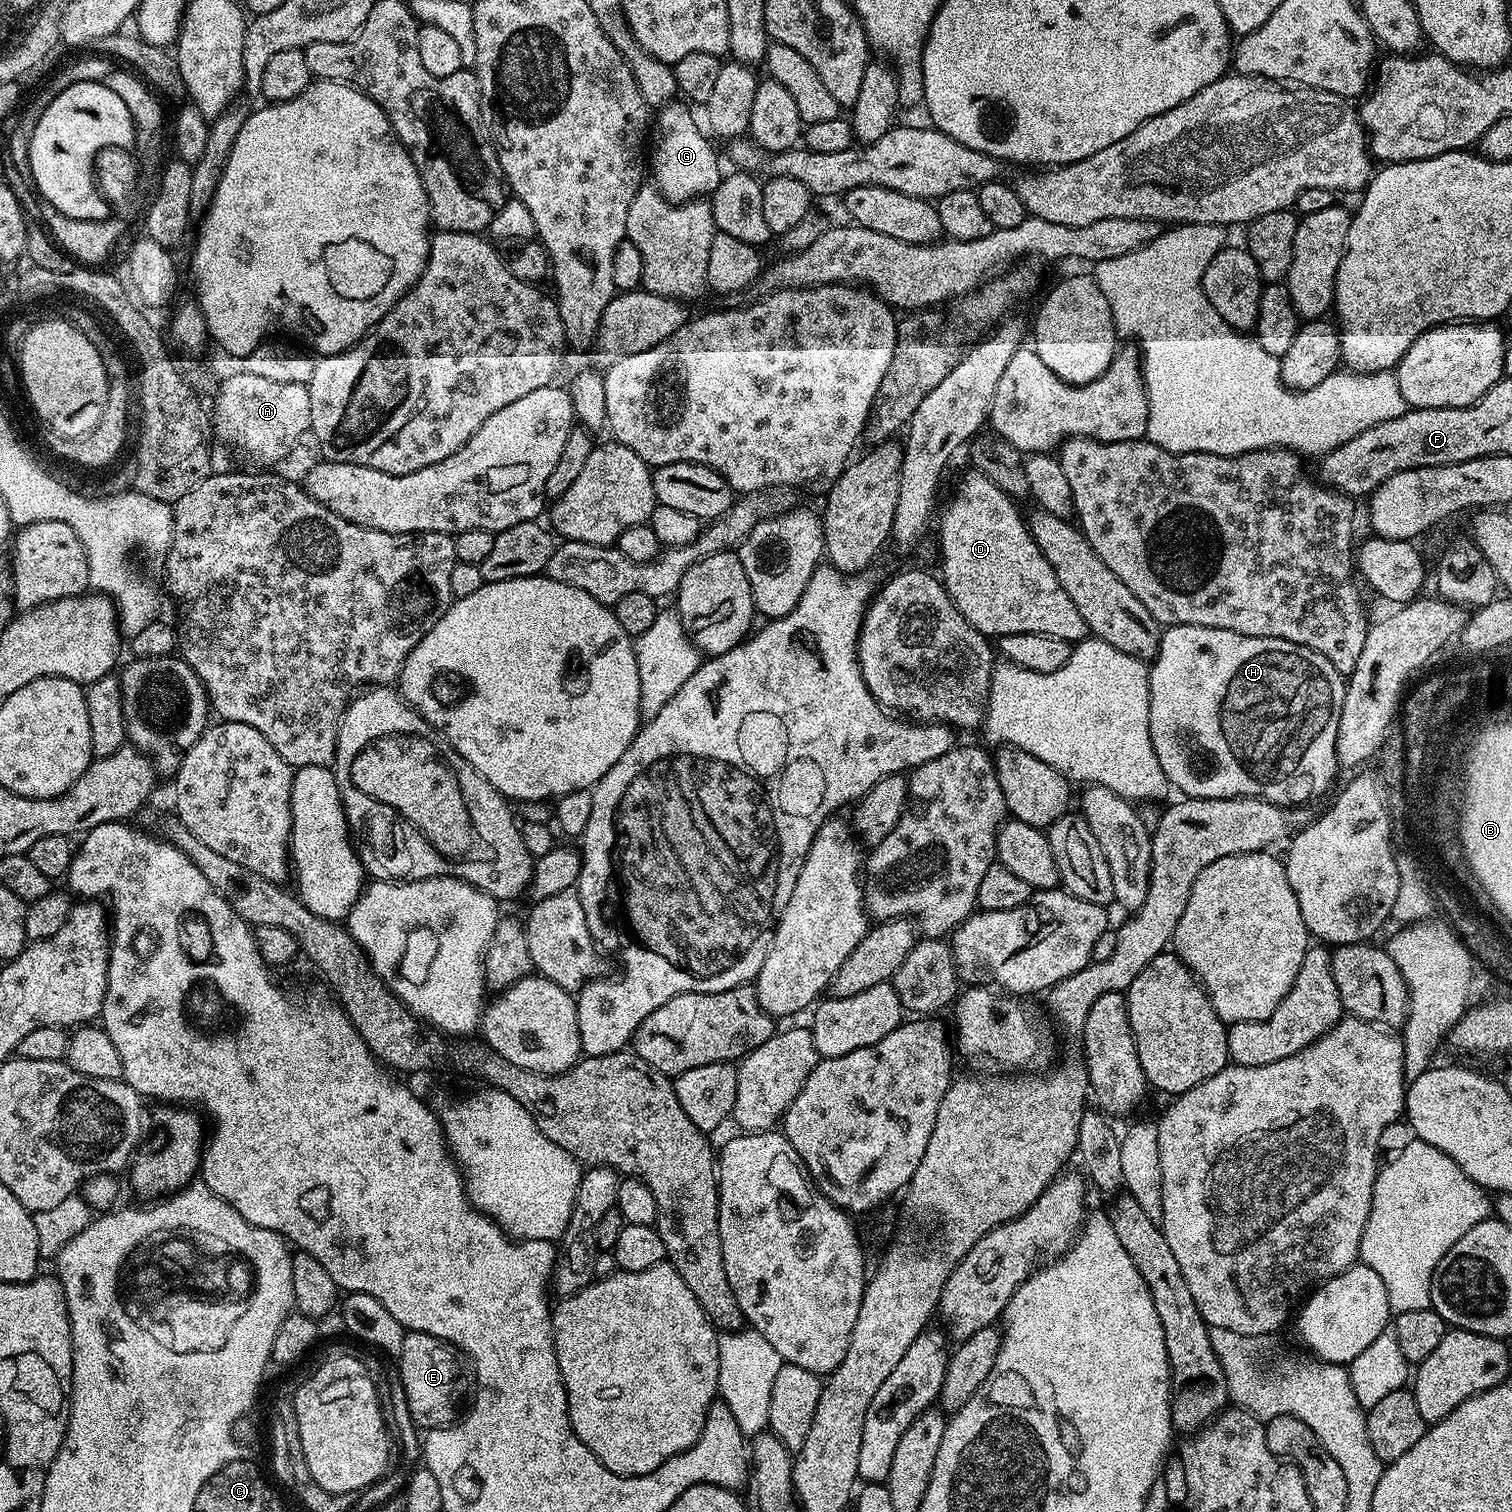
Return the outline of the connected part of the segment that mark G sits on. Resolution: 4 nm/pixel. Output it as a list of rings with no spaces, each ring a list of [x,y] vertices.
[[[675,100],[663,105],[657,112],[652,130],[654,146],[650,148],[650,174],[653,183],[668,201],[687,203],[715,192],[724,177],[718,156],[710,144],[711,139],[702,134],[693,114],[685,103]]]

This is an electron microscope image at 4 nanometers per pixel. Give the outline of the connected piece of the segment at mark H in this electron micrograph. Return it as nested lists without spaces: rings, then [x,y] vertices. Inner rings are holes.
[[[1174,624],[1165,627],[1160,634],[1160,649],[1148,669],[1148,697],[1150,698],[1150,742],[1166,774],[1169,785],[1188,798],[1238,798],[1252,796],[1255,800],[1268,800],[1272,804],[1304,806],[1315,796],[1320,796],[1332,784],[1338,773],[1336,762],[1336,735],[1338,718],[1342,710],[1345,677],[1340,675],[1322,654],[1282,638],[1262,638],[1238,634],[1234,630],[1218,630],[1210,626],[1182,626]]]

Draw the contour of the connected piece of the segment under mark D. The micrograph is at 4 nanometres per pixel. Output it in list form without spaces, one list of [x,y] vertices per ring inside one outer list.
[[[975,470],[960,480],[956,493],[948,500],[944,513],[940,516],[940,570],[945,590],[963,618],[989,638],[999,638],[1006,634],[1050,634],[1079,642],[1089,635],[1078,606],[1070,602],[1070,594],[1062,590],[1062,582],[1054,578],[1050,562],[1038,550],[1025,517],[1015,508],[1013,497],[1006,495],[989,478]]]

